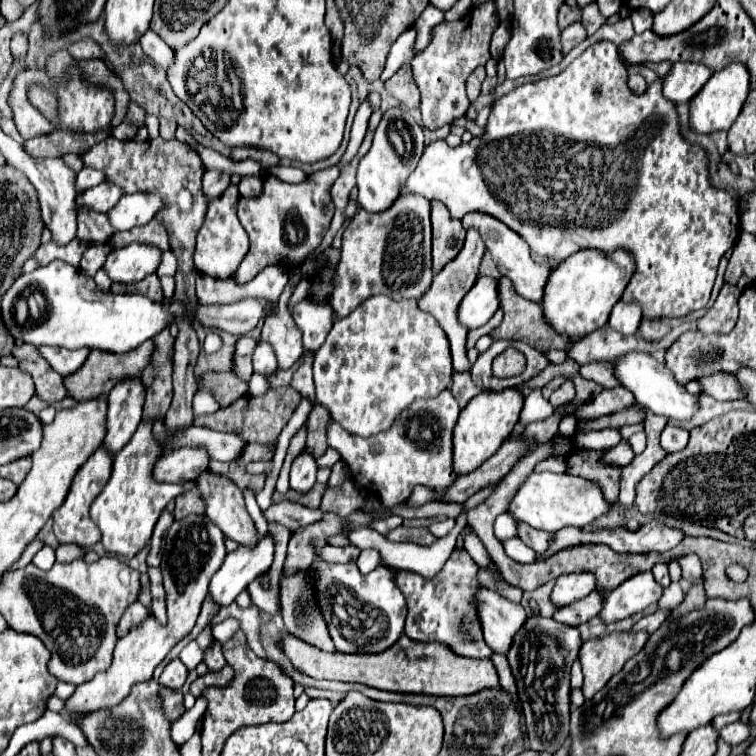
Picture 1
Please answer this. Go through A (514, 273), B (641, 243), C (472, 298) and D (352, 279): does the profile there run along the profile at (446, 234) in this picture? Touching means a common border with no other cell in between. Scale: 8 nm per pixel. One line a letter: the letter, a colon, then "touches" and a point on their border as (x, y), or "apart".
A: touches (463, 225)
B: touches (446, 207)
C: apart
D: touches (431, 237)

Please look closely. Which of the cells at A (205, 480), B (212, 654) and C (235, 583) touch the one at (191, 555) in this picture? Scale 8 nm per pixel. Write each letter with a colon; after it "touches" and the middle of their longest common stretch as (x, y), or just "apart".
A: touches (215, 524)
B: apart
C: touches (215, 572)

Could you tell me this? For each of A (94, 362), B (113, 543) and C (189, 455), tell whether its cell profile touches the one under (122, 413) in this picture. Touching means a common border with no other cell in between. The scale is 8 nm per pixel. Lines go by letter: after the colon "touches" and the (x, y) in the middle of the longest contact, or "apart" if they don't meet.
A: touches (121, 380)
B: touches (130, 438)
C: apart

